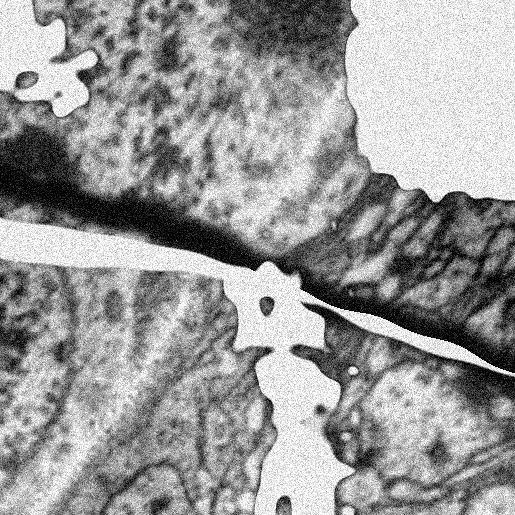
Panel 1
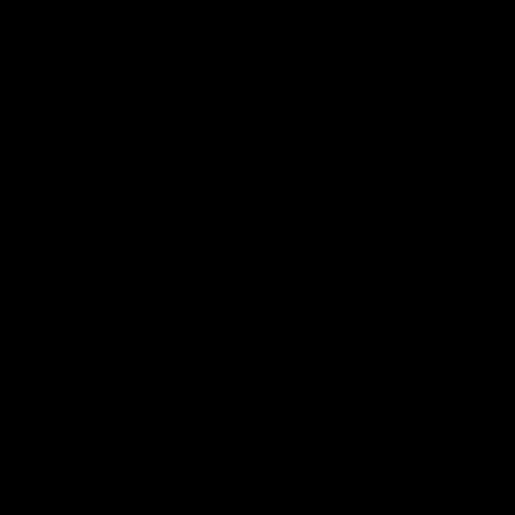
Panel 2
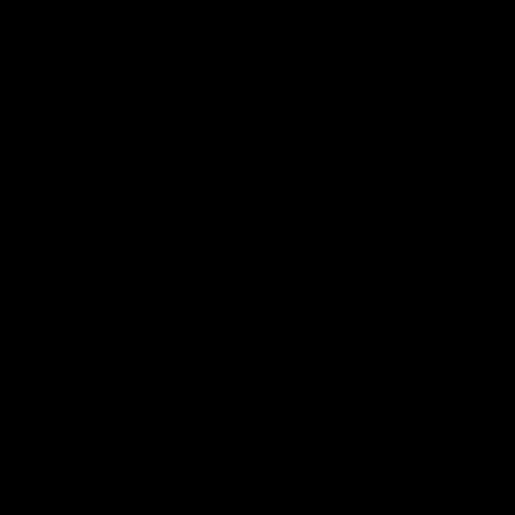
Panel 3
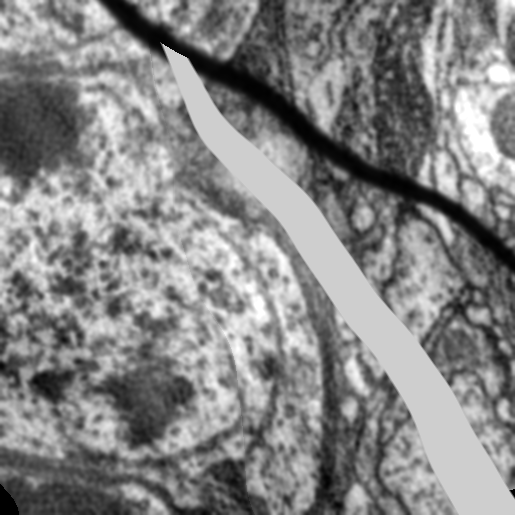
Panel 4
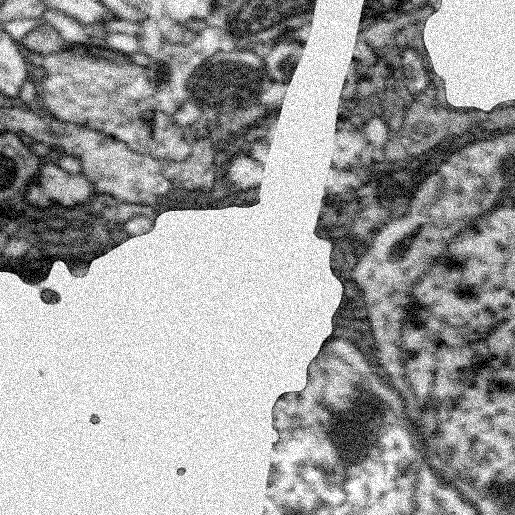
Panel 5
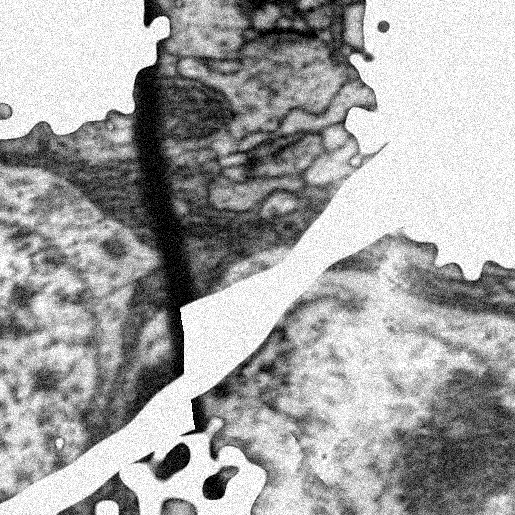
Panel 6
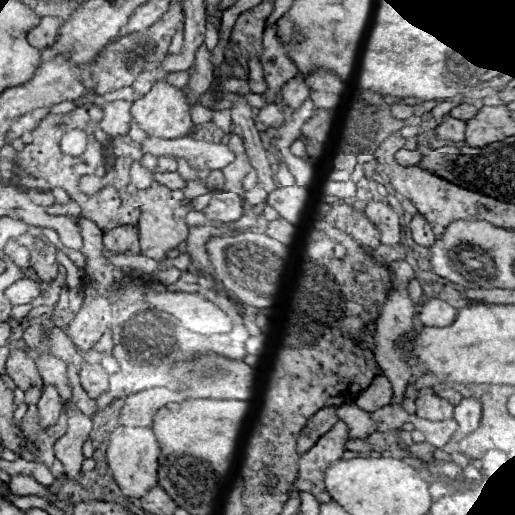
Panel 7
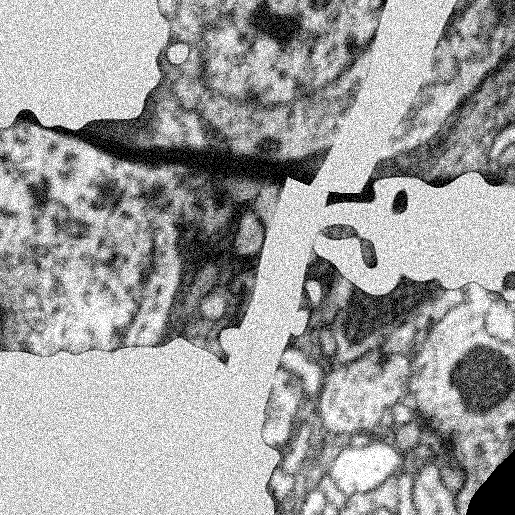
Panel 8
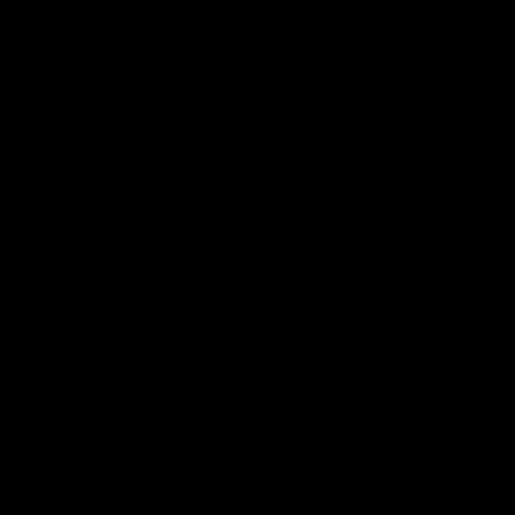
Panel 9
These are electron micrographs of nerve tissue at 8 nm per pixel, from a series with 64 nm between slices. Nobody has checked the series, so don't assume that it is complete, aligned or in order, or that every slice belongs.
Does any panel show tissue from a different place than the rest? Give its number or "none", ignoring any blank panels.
7

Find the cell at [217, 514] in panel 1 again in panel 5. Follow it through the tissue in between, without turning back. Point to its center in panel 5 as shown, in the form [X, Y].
[416, 76]

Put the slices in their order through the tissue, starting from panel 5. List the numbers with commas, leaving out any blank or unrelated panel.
5, 6, 1, 8, 4

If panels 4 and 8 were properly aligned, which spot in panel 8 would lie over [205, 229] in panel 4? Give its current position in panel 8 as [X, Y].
[194, 210]

